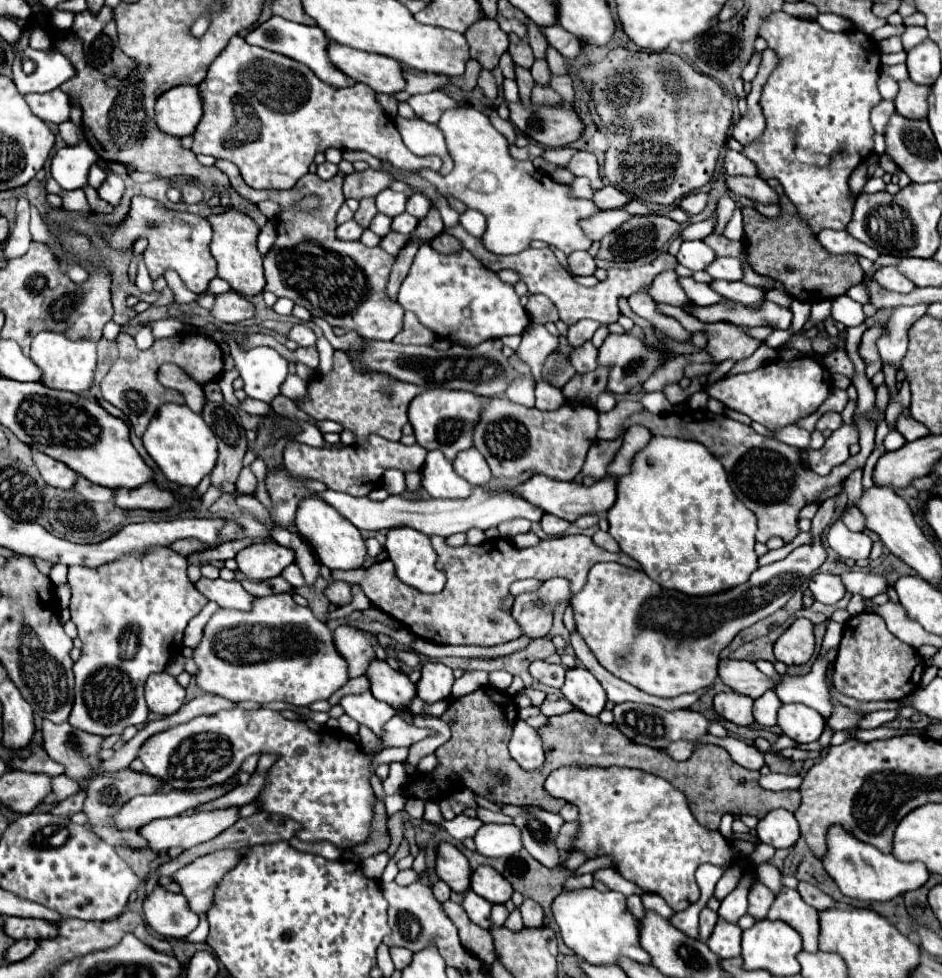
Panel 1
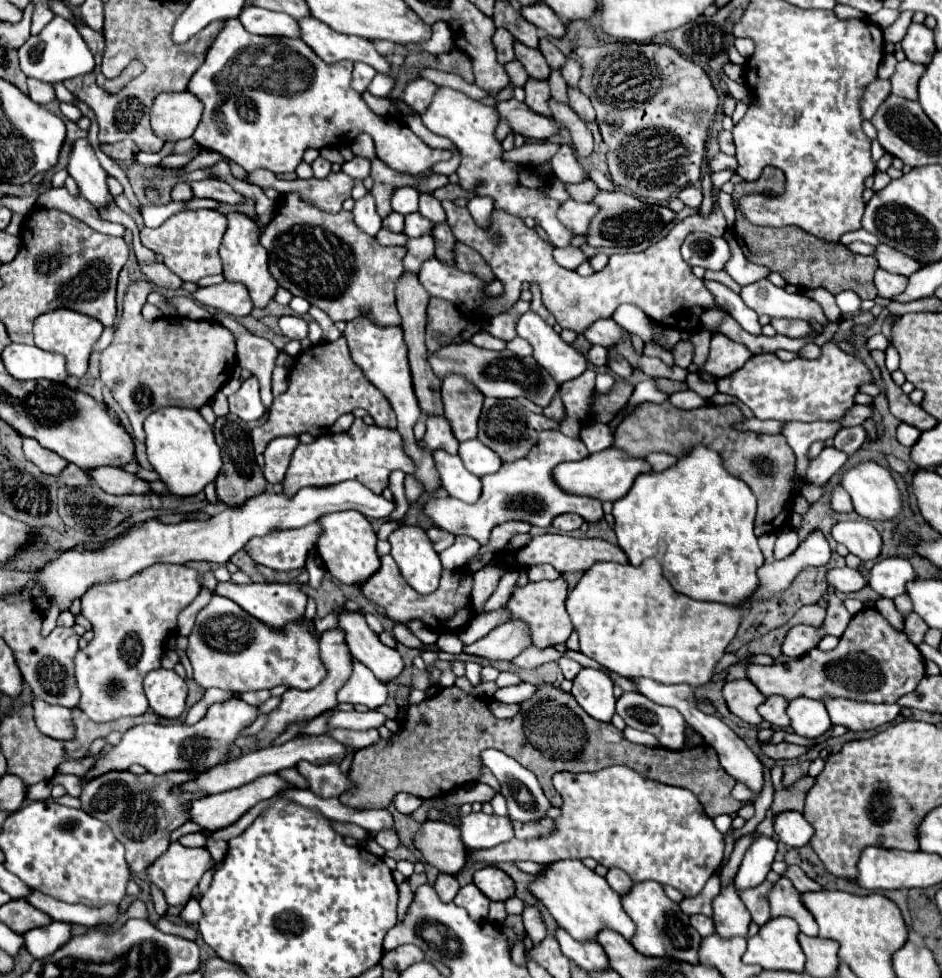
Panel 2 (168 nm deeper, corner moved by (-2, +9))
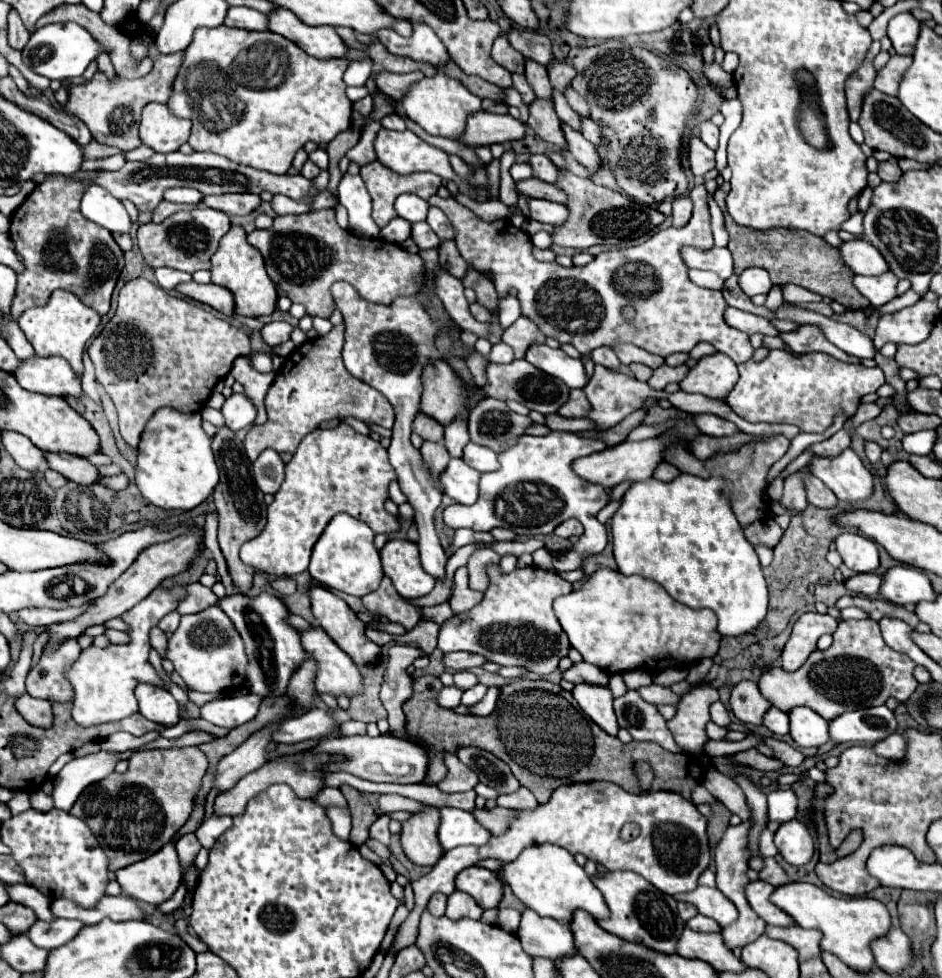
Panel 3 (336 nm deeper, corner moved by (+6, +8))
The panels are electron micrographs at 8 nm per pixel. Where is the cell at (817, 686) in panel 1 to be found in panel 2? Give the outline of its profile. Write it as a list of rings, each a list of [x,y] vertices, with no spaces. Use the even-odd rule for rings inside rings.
[[[825,696],[823,704],[831,716],[833,724],[843,724],[849,730],[871,730],[881,724],[887,724],[897,718],[901,706],[899,704],[873,704],[873,702],[857,702],[849,698],[833,698]]]

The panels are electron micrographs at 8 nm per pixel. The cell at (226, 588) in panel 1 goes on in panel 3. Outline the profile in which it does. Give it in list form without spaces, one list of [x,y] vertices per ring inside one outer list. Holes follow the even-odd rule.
[[[261,593],[257,599],[251,599],[247,595],[231,595],[219,601],[219,607],[225,611],[225,615],[233,621],[235,629],[239,631],[245,653],[249,659],[247,665],[247,689],[261,697],[283,697],[287,693],[287,685],[291,675],[303,665],[307,659],[307,653],[301,647],[299,631],[287,625],[287,607],[273,595]]]

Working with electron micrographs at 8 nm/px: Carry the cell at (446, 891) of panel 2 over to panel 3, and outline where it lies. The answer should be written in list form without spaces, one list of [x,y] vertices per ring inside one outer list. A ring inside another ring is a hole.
[[[435,893],[427,905],[427,911],[435,917],[441,917],[445,915],[445,903],[447,903],[447,897],[443,893]]]

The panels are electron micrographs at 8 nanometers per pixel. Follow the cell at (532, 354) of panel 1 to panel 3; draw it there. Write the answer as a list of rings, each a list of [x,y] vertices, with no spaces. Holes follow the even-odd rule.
[[[497,343],[493,345],[487,361],[489,363],[511,363],[515,357],[513,357],[513,349],[507,345],[507,343]]]

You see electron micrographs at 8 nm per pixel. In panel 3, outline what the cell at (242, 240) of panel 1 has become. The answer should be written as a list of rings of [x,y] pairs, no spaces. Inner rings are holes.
[[[231,227],[229,233],[221,239],[217,253],[211,257],[211,283],[229,289],[235,297],[235,313],[243,317],[261,317],[271,315],[277,307],[277,289],[265,271],[263,257],[253,245],[247,243],[245,231],[241,227]]]

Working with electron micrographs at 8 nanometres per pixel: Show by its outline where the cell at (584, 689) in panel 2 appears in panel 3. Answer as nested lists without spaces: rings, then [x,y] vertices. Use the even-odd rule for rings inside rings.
[[[575,685],[573,697],[579,707],[609,735],[617,735],[619,725],[613,713],[613,695],[609,687],[599,685]]]

